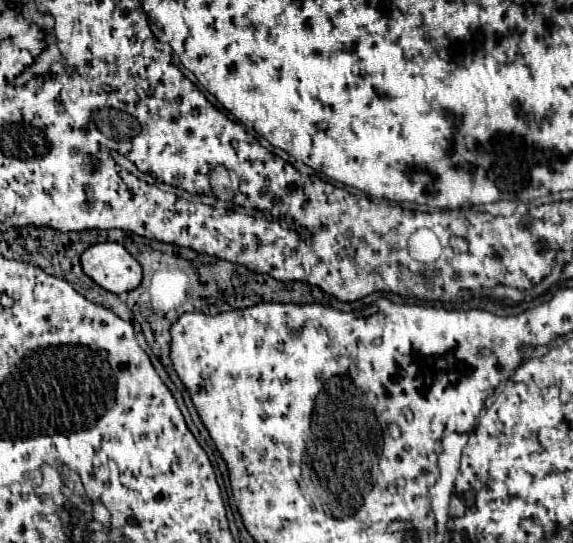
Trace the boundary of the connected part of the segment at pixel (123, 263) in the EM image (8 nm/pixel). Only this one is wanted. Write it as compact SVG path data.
M115 242L89 246L81 254L81 266L95 284L113 294L129 292L141 282L139 262Z

